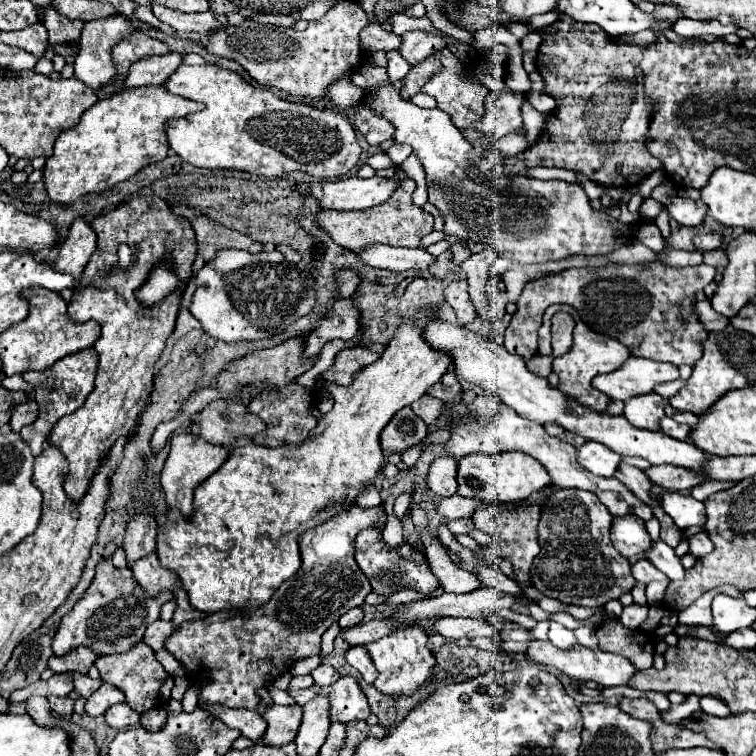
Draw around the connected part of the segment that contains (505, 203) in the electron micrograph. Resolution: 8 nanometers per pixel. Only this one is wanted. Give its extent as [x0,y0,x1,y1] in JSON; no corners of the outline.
[374,84,634,264]

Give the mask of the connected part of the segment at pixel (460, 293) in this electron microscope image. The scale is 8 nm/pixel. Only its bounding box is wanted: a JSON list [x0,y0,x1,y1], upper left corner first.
[444,280,476,324]

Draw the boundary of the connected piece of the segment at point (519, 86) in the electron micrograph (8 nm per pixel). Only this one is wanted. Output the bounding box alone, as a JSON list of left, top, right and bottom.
[506,38,532,92]

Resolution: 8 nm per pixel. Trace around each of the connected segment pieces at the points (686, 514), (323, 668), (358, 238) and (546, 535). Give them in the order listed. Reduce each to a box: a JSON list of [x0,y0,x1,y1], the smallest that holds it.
[[660,492,706,528],[310,664,340,686],[316,178,434,252],[530,488,636,606]]

